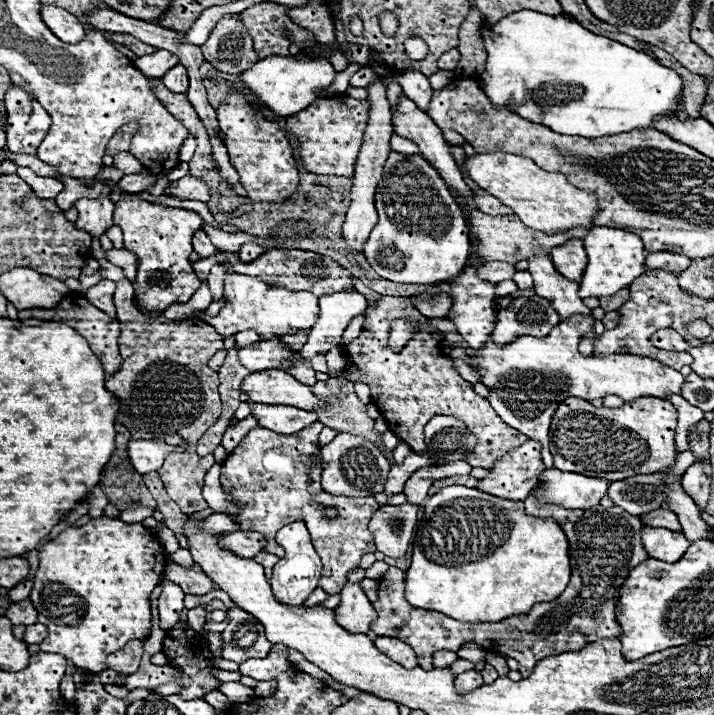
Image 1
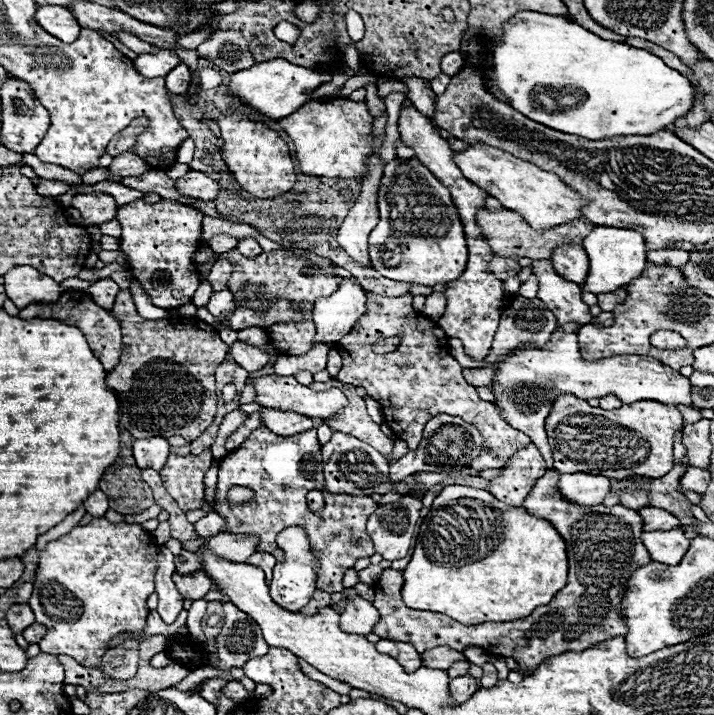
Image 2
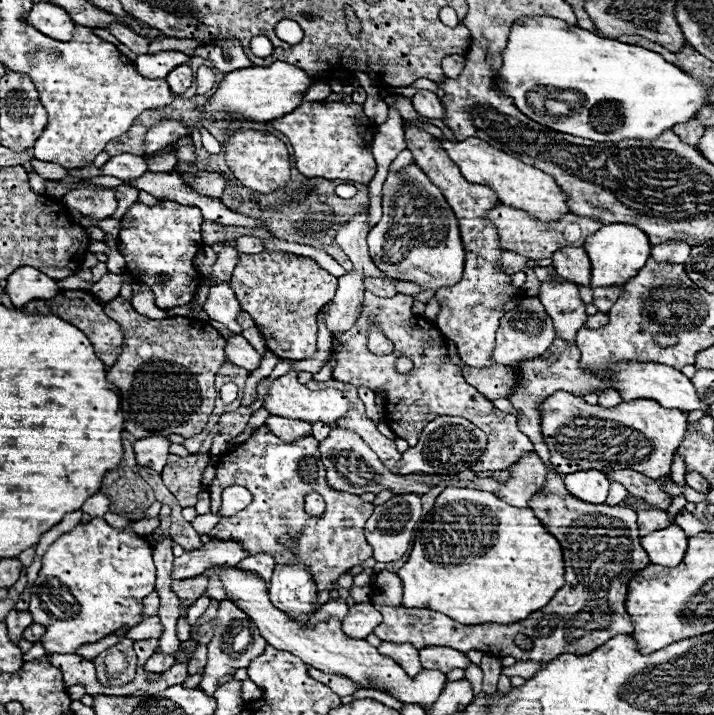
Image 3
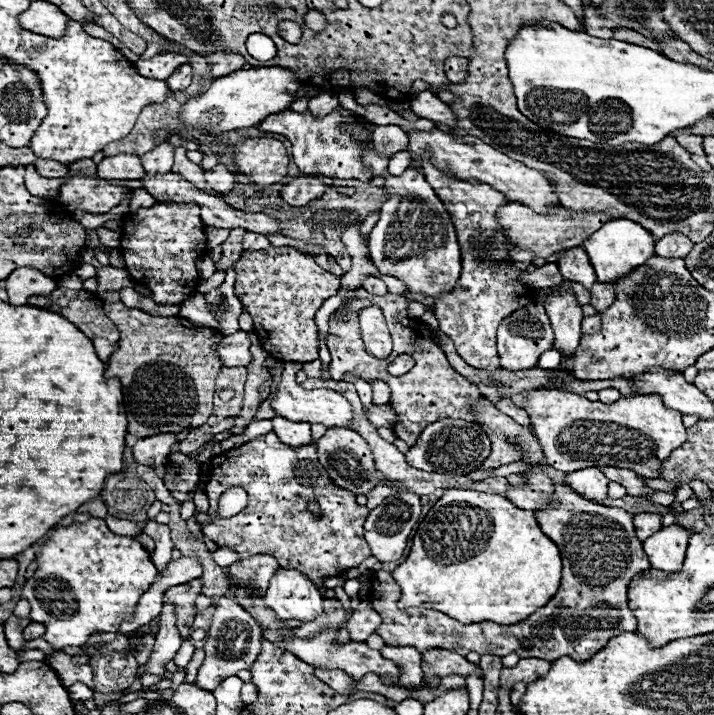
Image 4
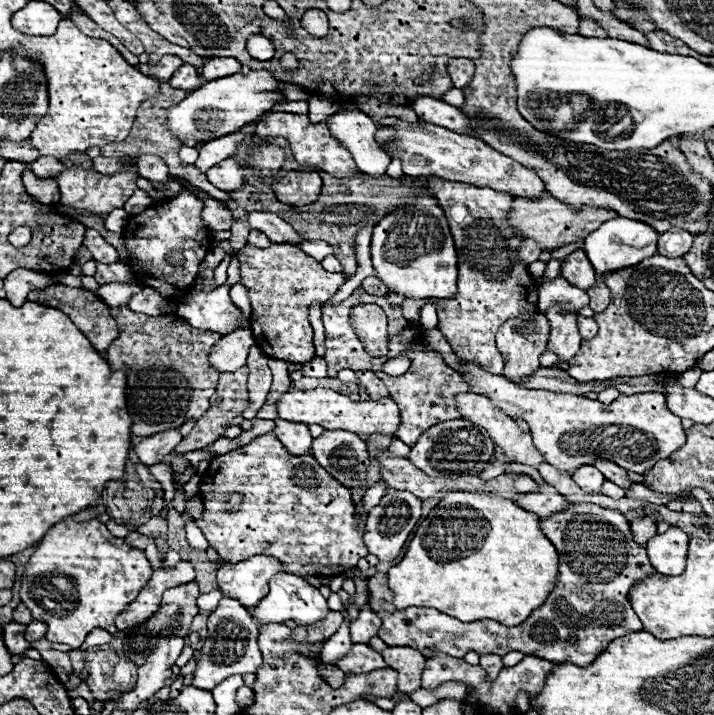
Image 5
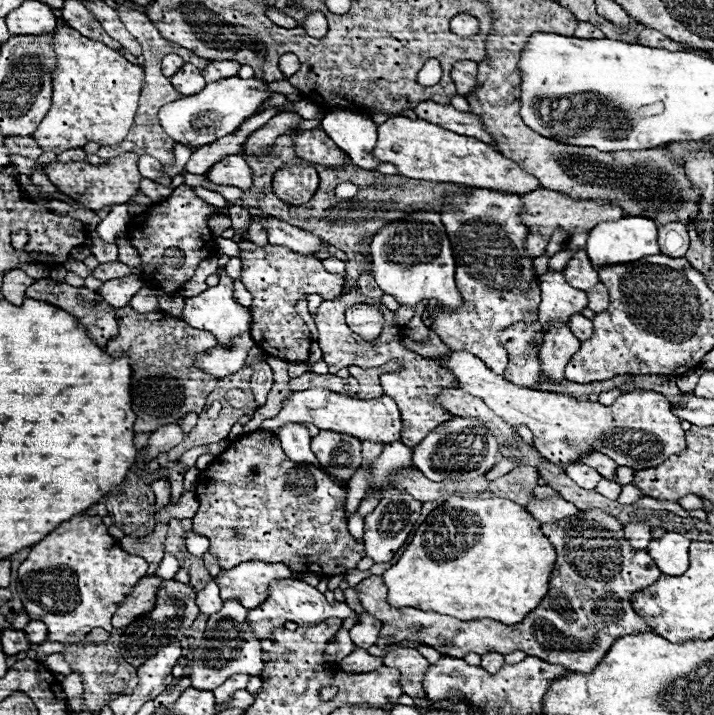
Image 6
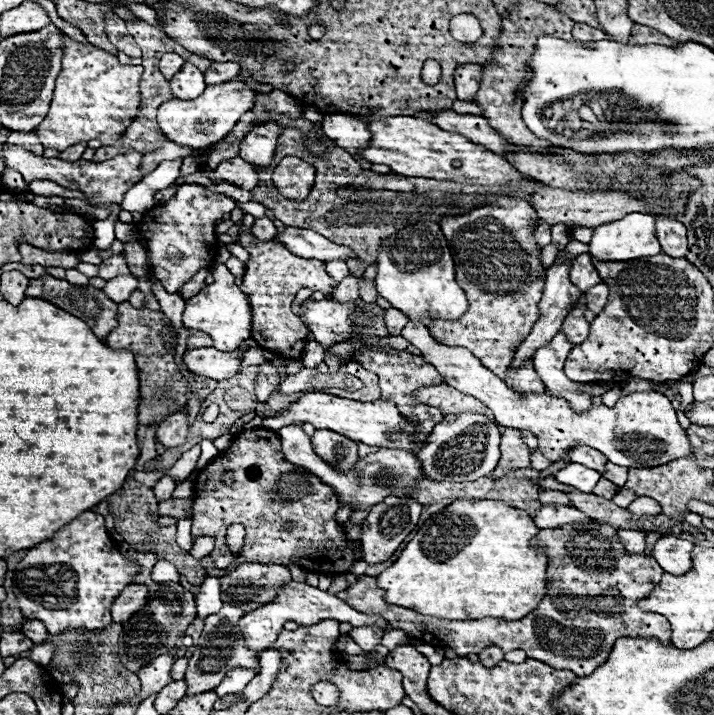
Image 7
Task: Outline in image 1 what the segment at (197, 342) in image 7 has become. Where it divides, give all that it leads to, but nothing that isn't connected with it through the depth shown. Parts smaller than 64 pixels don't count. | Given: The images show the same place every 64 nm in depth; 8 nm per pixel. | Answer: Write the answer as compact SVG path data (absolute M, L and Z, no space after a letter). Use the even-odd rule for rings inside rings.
M130 280L116 282L114 304L120 322L122 366L106 380L106 390L120 400L118 422L130 430L132 438L182 436L188 444L196 444L218 420L222 408L218 374L208 368L208 360L224 350L222 336L196 316L186 320L148 320L134 306Z

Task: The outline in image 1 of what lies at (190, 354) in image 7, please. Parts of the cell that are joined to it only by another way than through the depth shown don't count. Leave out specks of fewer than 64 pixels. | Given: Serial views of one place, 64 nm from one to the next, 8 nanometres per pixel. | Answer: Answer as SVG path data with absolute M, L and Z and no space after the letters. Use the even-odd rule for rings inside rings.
M278 338L272 340L262 340L252 346L238 348L238 360L242 366L246 366L250 372L258 370L268 370L268 368L278 368L282 360L298 356L294 350L290 350L286 344L282 344Z

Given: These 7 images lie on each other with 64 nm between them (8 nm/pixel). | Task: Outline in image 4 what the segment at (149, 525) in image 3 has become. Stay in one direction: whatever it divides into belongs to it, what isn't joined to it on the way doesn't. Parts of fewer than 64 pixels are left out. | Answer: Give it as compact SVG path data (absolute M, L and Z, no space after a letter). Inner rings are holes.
M108 516L106 522L108 522L108 528L114 534L126 534L126 536L140 534L142 532L142 526L144 526L144 524L136 524L136 522L129 520L120 520L120 518L114 518L114 516Z

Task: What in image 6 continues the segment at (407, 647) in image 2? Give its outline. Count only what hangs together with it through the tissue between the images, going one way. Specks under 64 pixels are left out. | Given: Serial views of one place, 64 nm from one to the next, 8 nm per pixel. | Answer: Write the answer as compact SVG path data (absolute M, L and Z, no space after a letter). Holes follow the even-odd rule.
M394 648L384 656L384 666L400 670L400 674L402 674L400 686L402 686L404 694L408 694L412 698L426 698L422 680L424 680L424 674L426 674L430 662L418 650Z

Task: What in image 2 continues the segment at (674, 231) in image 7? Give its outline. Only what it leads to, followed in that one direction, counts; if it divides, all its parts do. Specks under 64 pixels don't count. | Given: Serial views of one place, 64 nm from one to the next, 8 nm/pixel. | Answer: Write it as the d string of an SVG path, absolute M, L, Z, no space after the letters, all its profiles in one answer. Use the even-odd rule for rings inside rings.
M662 248L662 250L650 250L648 260L660 266L676 266L682 268L688 262L688 252L680 248Z

